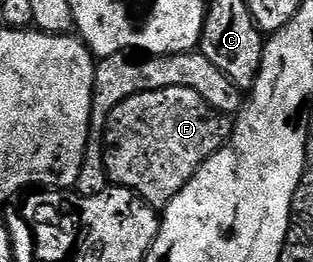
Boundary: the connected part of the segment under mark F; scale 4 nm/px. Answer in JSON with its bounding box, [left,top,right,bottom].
[102,87,230,207]

